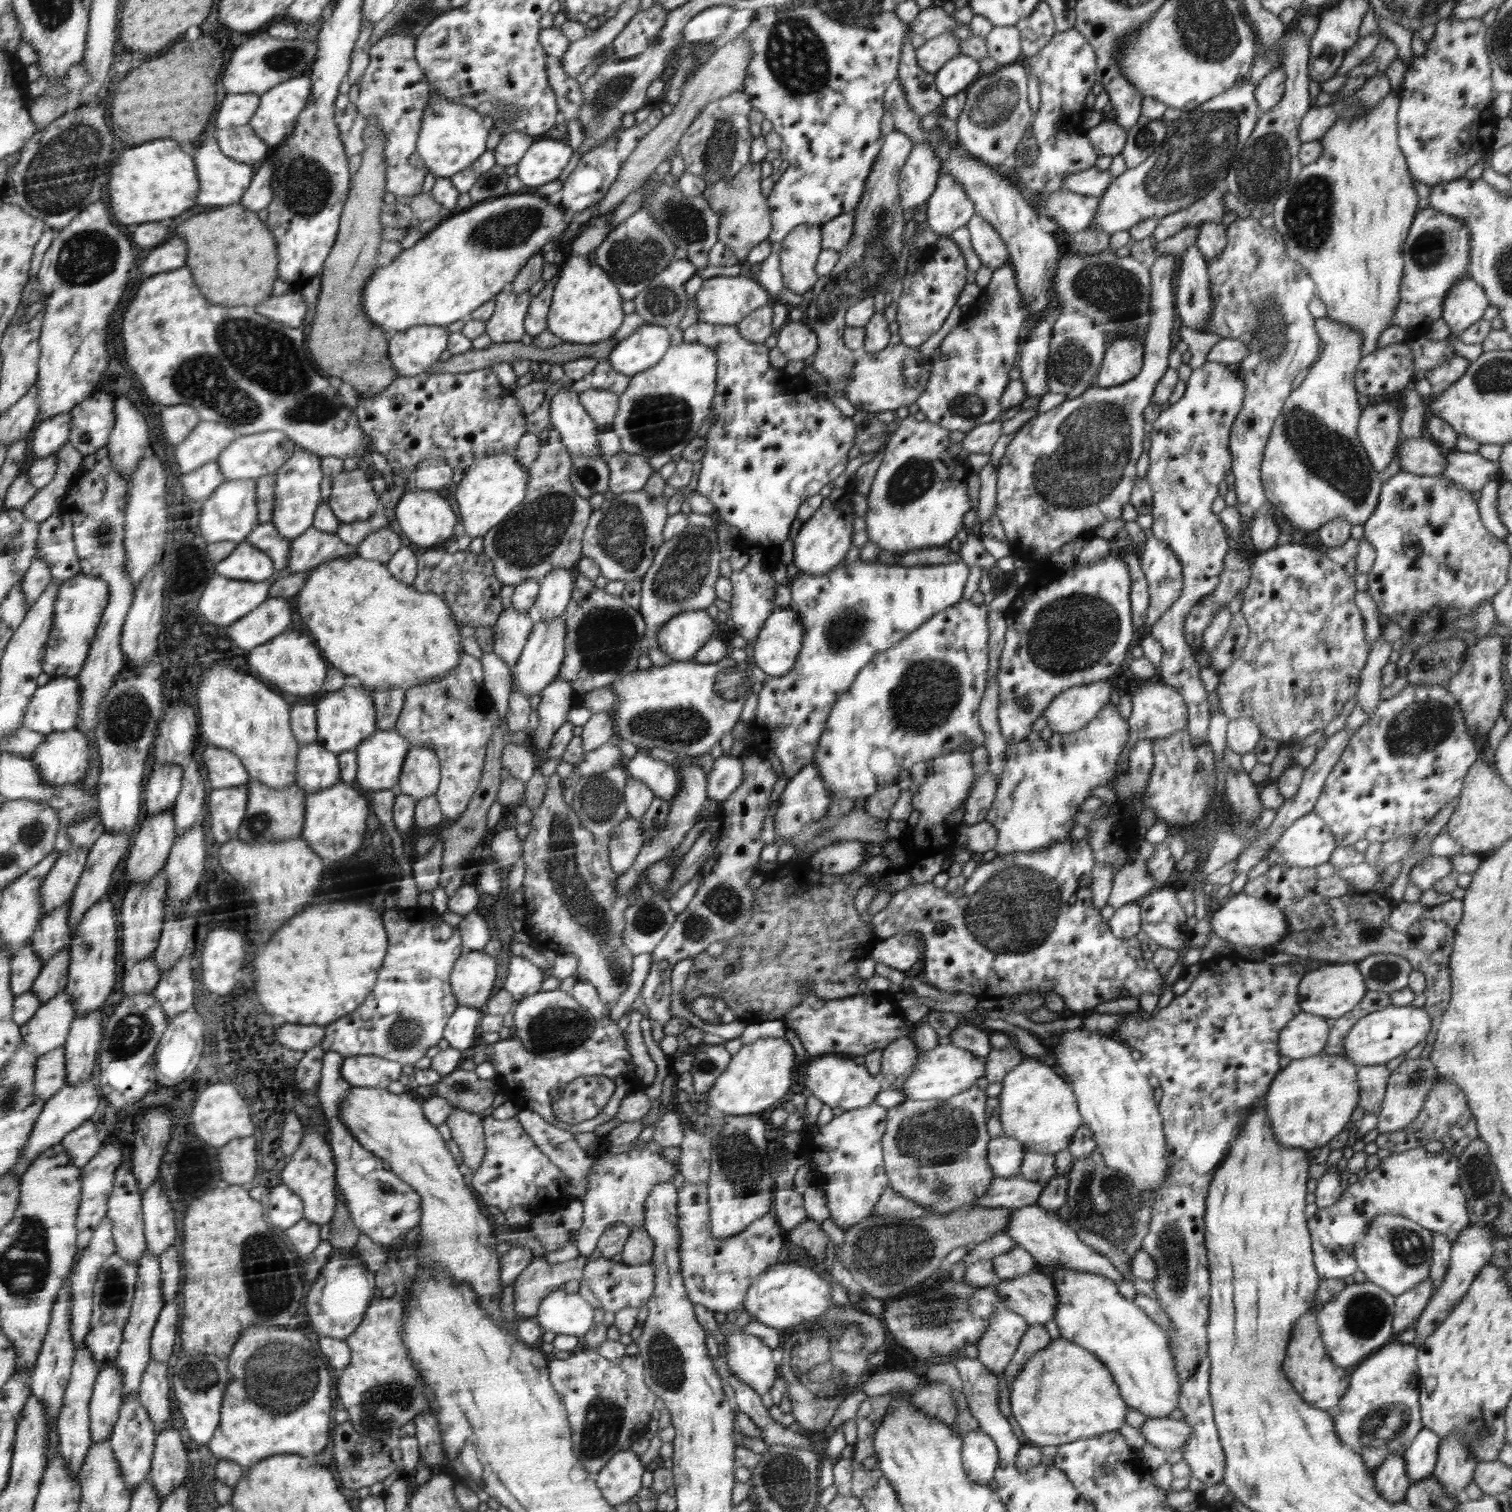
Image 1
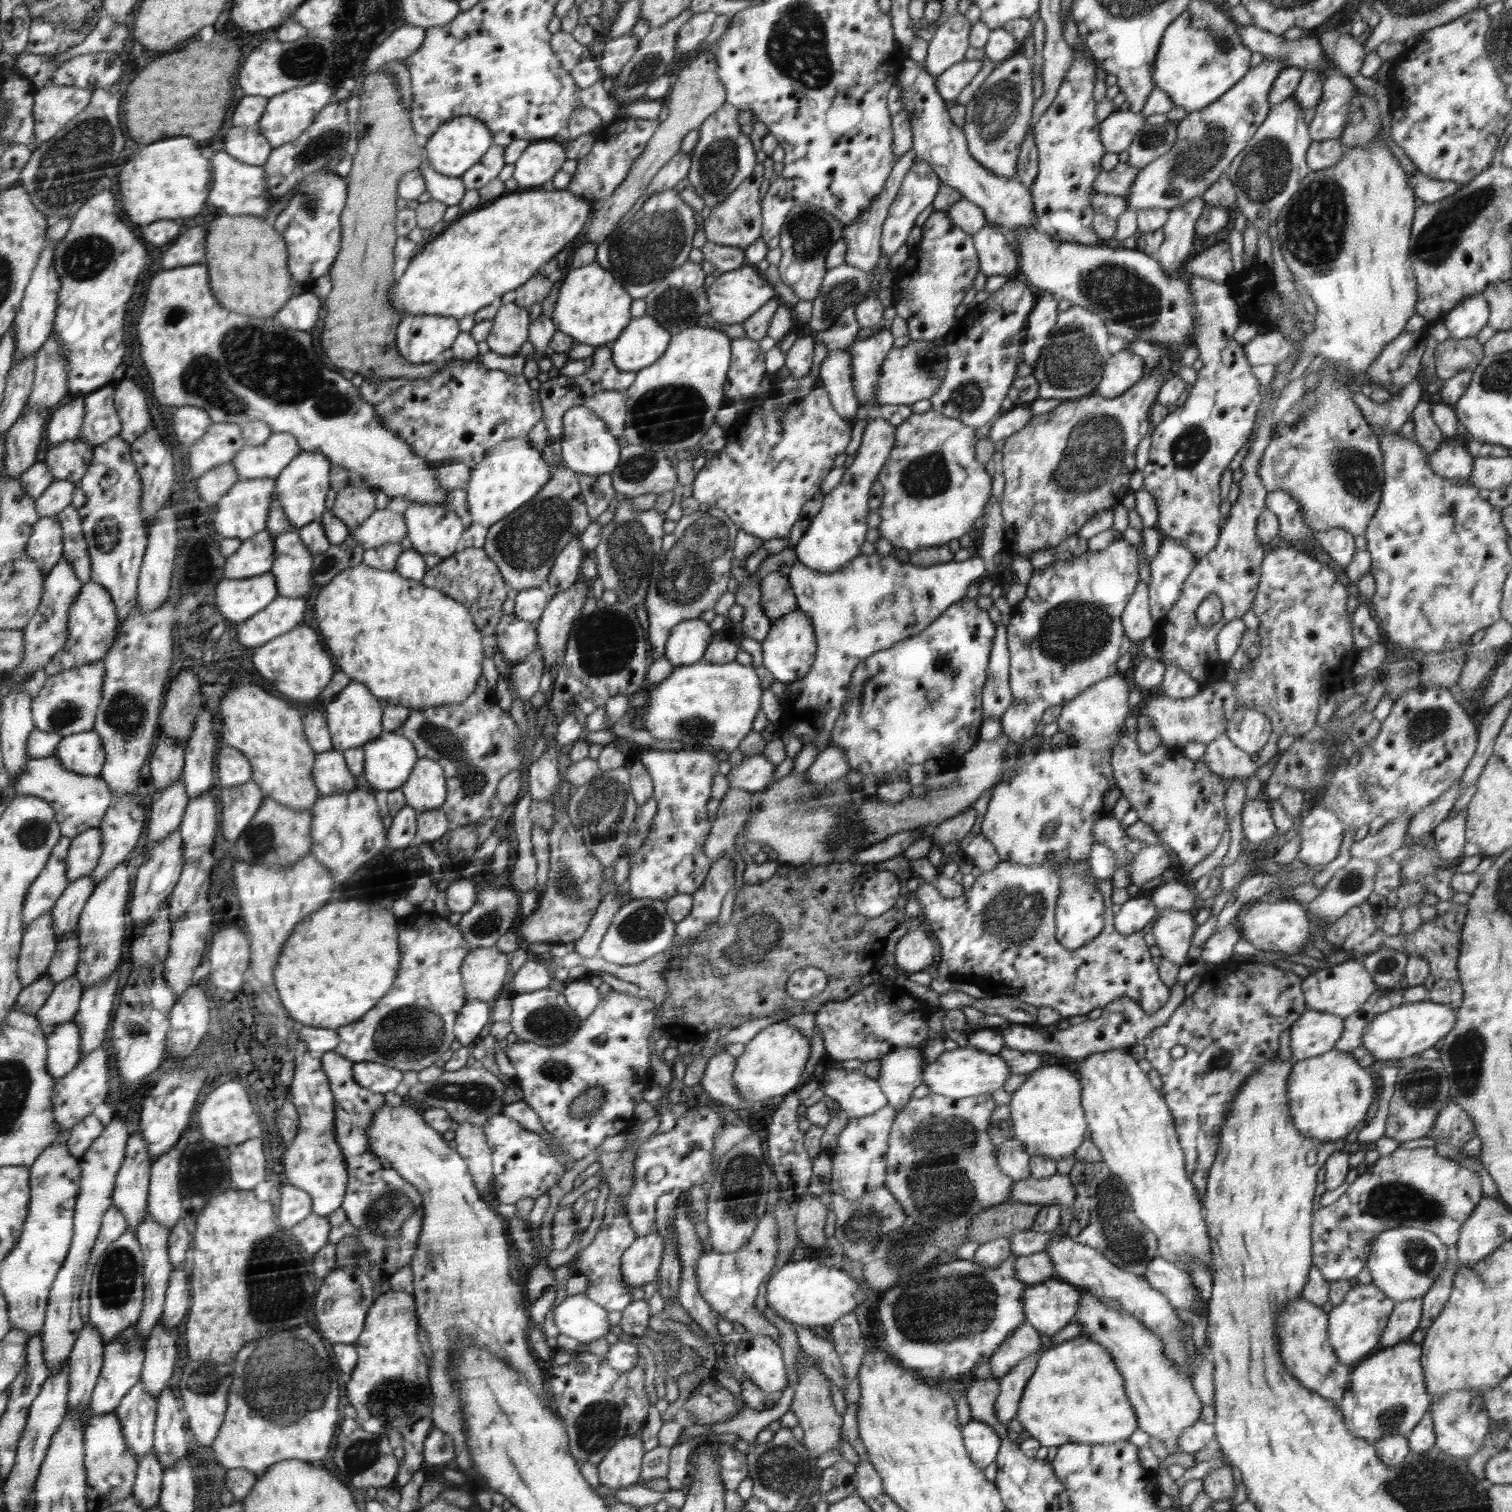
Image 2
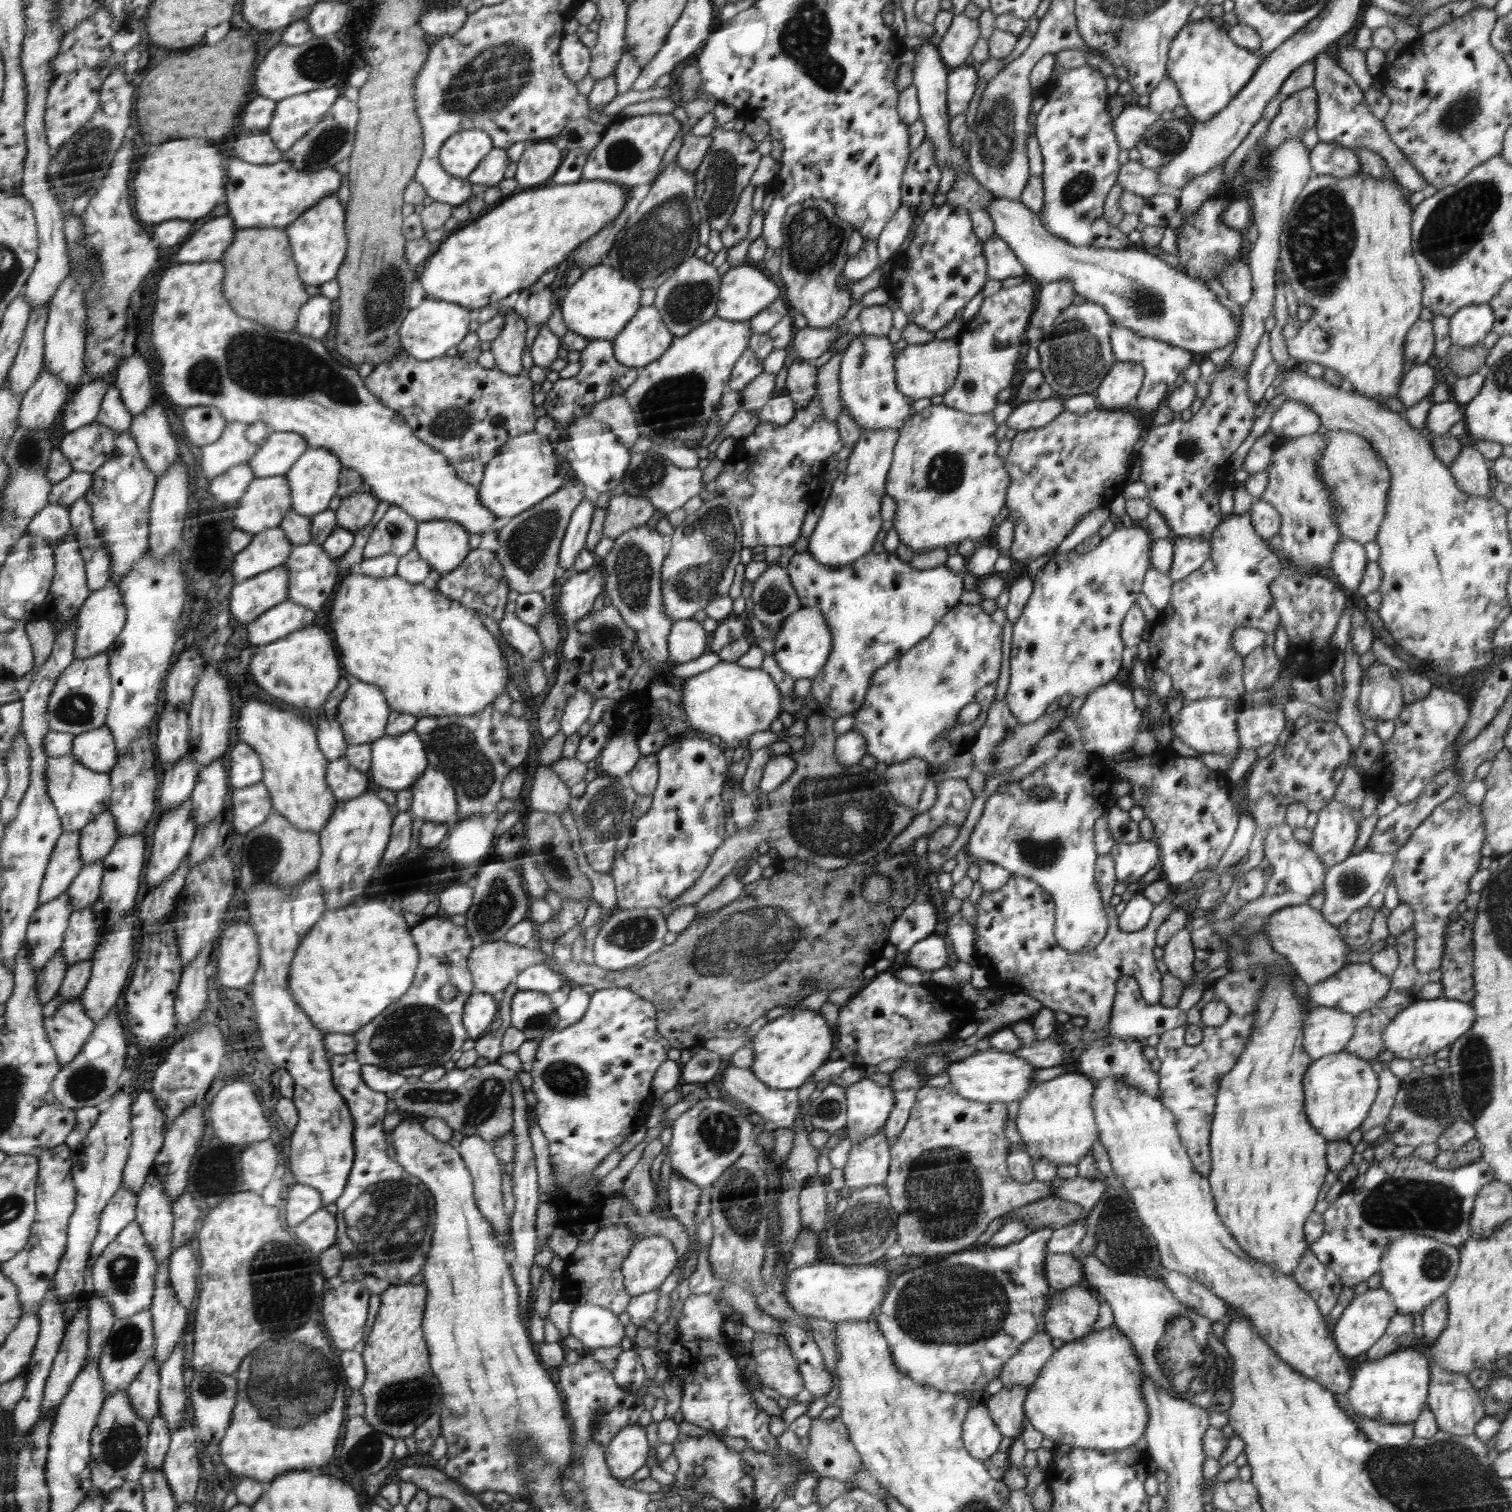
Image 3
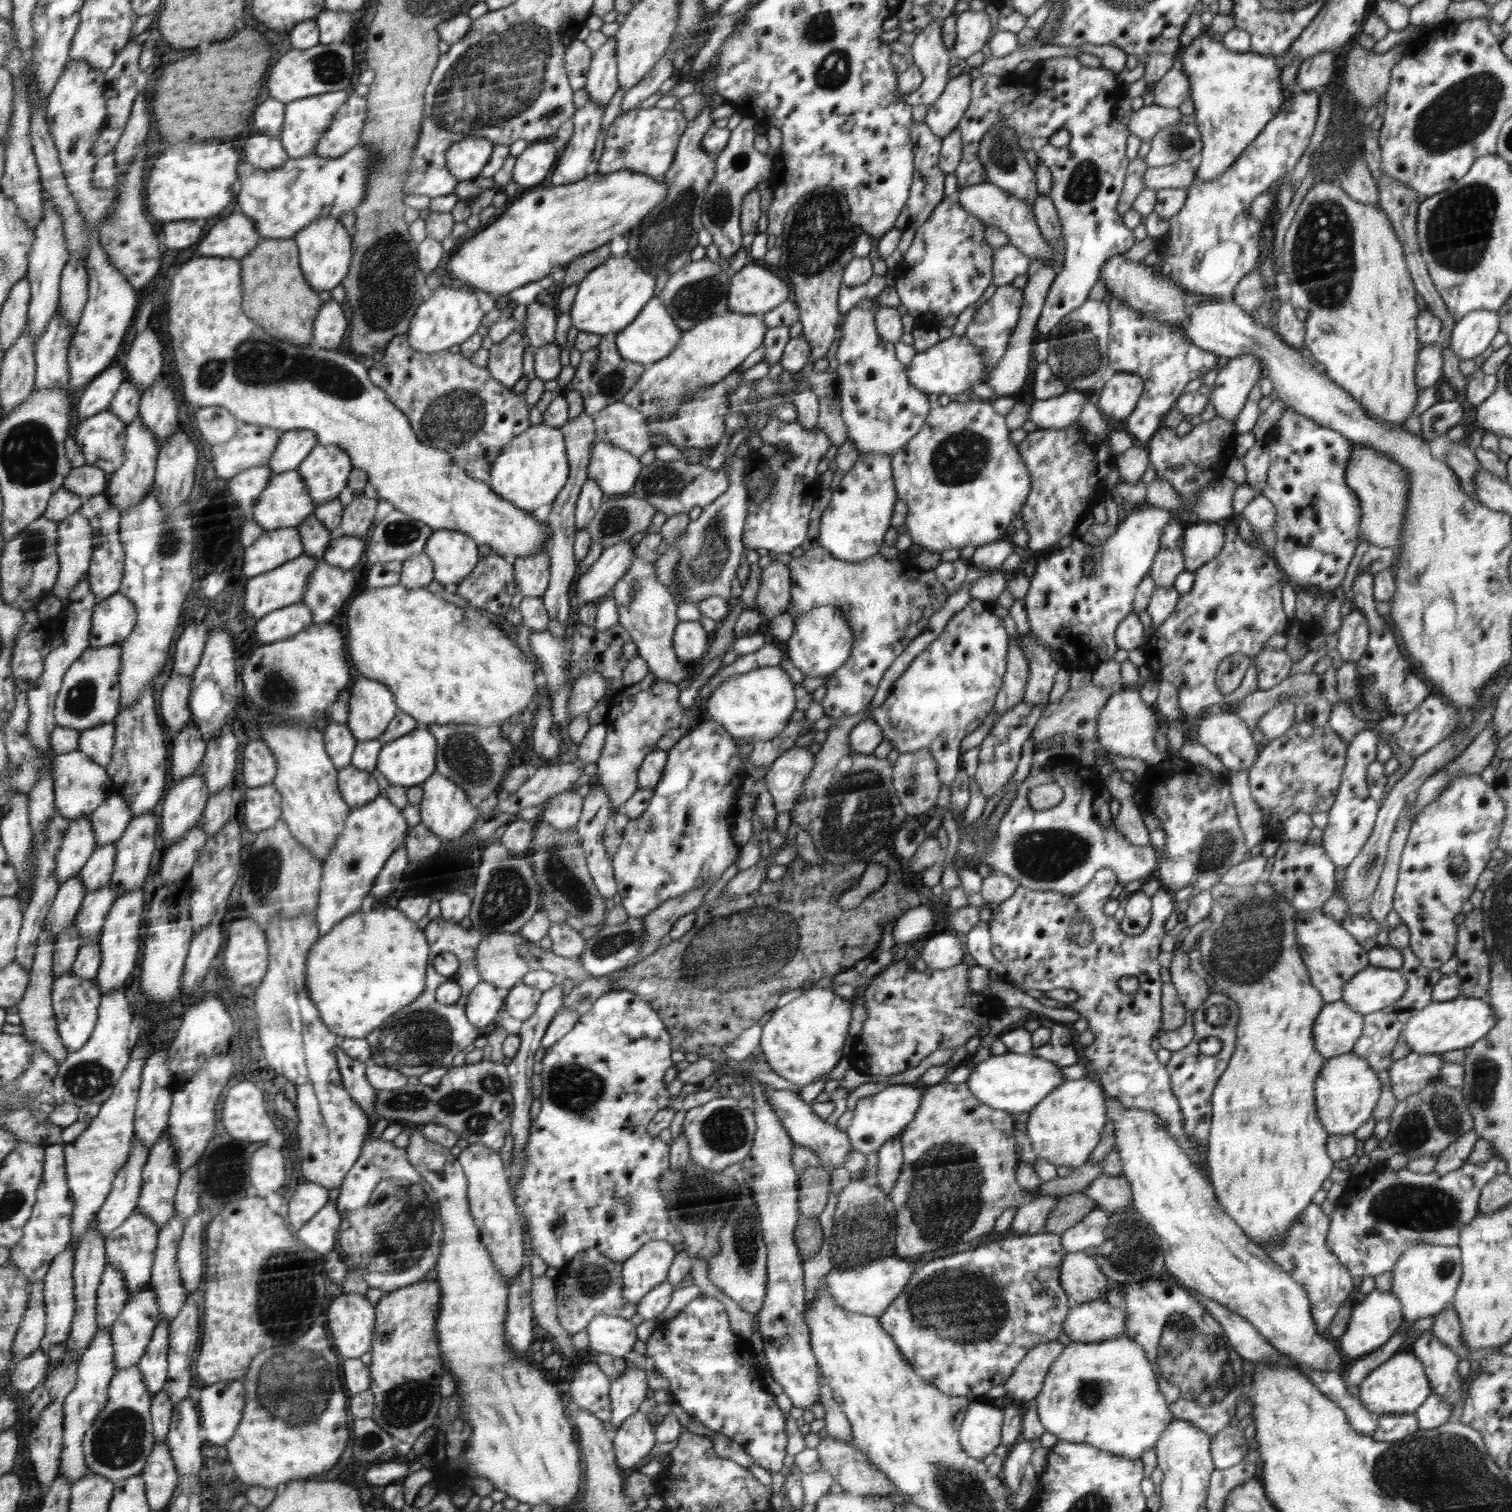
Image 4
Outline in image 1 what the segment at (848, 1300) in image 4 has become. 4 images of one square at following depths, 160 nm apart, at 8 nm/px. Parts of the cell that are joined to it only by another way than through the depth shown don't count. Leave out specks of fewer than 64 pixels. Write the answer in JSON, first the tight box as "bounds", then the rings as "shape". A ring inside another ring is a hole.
{"bounds":[743,1262,833,1330],"shape":[[[790,1262],[790,1264],[778,1263],[778,1266],[766,1269],[764,1273],[758,1276],[757,1284],[753,1285],[749,1290],[749,1296],[743,1309],[745,1308],[748,1315],[752,1317],[752,1321],[760,1321],[760,1323],[777,1330],[786,1330],[792,1326],[816,1322],[829,1312],[829,1308],[833,1303],[831,1296],[832,1288],[826,1284],[829,1280],[826,1279],[824,1282],[824,1278],[826,1279],[824,1273],[818,1276],[814,1272],[813,1267],[810,1266],[800,1266],[800,1264],[794,1264],[794,1262]]]}

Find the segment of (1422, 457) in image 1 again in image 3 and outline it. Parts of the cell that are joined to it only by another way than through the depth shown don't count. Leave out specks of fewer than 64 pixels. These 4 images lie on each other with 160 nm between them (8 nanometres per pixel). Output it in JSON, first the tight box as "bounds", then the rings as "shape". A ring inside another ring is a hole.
{"bounds":[1449,447,1494,497],"shape":[[[1462,447],[1449,468],[1464,492],[1483,497],[1493,496],[1494,476],[1489,461],[1474,447]]]}

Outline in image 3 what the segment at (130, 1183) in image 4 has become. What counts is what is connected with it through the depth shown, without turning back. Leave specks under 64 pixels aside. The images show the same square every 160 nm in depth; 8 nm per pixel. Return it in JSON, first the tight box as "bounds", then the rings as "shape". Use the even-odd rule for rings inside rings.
{"bounds":[88,1187,137,1266],"shape":[[[122,1187],[118,1189],[116,1196],[109,1201],[109,1204],[105,1206],[102,1211],[100,1220],[100,1232],[97,1233],[96,1240],[93,1242],[92,1252],[89,1253],[88,1265],[93,1266],[93,1264],[101,1257],[101,1254],[105,1252],[105,1249],[112,1244],[113,1240],[118,1236],[118,1233],[125,1228],[129,1222],[135,1220],[136,1210],[137,1210],[137,1195],[136,1191],[129,1190],[128,1187]]]}

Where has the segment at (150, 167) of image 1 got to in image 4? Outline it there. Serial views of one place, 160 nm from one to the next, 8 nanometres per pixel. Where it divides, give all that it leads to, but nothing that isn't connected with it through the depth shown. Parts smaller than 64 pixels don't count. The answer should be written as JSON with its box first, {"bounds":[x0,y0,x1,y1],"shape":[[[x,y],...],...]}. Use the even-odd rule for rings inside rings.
{"bounds":[146,142,240,222],"shape":[[[178,142],[178,144],[172,144],[168,150],[164,150],[156,160],[154,160],[154,166],[150,170],[150,186],[146,186],[146,206],[150,208],[150,216],[154,216],[156,220],[162,220],[162,222],[172,222],[172,220],[184,220],[184,218],[210,218],[214,214],[218,214],[220,210],[224,210],[228,204],[230,204],[230,188],[232,184],[239,179],[238,172],[236,172],[236,166],[240,162],[240,156],[238,152],[230,146],[230,144],[216,144],[216,142]]]}

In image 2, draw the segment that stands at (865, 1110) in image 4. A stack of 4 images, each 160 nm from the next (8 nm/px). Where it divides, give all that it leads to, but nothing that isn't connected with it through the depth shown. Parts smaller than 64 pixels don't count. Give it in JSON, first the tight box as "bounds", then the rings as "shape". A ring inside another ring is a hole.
{"bounds":[818,1066,889,1118],"shape":[[[825,1066],[818,1079],[821,1092],[833,1098],[849,1118],[868,1117],[889,1103],[878,1081],[862,1071]]]}

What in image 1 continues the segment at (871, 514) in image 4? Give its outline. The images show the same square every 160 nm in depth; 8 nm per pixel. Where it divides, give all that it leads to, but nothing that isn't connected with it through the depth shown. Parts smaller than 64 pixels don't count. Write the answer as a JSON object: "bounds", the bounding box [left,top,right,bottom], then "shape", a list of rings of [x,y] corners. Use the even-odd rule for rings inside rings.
{"bounds":[793,487,852,575],"shape":[[[836,487],[830,495],[823,498],[820,508],[802,524],[798,534],[793,538],[793,562],[800,571],[812,575],[825,575],[840,564],[846,552],[852,546],[852,504],[842,502],[842,489]]]}

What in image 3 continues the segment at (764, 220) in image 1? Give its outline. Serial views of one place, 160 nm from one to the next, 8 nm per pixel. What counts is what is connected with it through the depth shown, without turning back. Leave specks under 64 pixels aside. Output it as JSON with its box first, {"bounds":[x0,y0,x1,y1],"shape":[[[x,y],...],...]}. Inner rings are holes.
{"bounds":[720,184,755,248],"shape":[[[750,184],[741,194],[735,212],[730,218],[728,228],[720,233],[723,248],[732,248],[741,240],[746,238],[748,234],[750,219],[754,214],[752,209],[752,196],[754,194],[755,186]]]}

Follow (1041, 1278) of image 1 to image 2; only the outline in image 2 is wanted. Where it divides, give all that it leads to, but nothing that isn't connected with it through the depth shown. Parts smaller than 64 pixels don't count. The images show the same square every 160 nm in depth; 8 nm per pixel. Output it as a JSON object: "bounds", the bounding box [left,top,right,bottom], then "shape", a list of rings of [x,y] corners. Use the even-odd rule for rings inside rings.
{"bounds":[1022,1278,1082,1336],"shape":[[[1056,1278],[1030,1285],[1022,1294],[1026,1323],[1034,1326],[1040,1334],[1054,1336],[1064,1326],[1074,1323],[1080,1298],[1082,1292],[1079,1288]]]}

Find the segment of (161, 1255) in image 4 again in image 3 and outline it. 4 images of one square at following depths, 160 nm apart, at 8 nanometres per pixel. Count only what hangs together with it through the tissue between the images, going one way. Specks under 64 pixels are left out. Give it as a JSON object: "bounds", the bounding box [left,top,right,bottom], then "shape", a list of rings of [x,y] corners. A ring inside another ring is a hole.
{"bounds":[149,1258,191,1371],"shape":[[[169,1258],[158,1264],[156,1293],[153,1295],[153,1305],[149,1310],[153,1314],[153,1327],[156,1334],[156,1352],[152,1360],[158,1363],[160,1367],[158,1371],[160,1371],[191,1319],[188,1308],[182,1307],[174,1295],[169,1277]]]}

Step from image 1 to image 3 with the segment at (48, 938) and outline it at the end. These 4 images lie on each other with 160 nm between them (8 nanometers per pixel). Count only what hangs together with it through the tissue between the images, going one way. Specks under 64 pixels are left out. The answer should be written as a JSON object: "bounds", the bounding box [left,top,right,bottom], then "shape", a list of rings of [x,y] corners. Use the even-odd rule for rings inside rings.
{"bounds":[65,860,104,910],"shape":[[[103,860],[83,865],[65,893],[69,896],[74,910],[86,908],[96,902],[102,892],[102,878],[104,878]]]}

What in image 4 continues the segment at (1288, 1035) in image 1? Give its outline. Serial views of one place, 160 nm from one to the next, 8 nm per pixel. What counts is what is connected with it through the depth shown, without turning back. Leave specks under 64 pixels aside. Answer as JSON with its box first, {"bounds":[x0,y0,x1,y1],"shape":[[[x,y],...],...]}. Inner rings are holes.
{"bounds":[1313,1000,1364,1059],"shape":[[[1342,1000],[1326,1003],[1313,1024],[1315,1049],[1325,1059],[1352,1052],[1362,1034],[1364,1017]]]}

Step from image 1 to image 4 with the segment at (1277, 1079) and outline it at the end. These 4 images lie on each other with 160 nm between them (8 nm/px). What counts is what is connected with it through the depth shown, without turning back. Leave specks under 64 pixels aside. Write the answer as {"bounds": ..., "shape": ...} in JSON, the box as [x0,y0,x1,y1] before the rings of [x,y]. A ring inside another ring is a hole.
{"bounds":[1315,1052,1383,1135],"shape":[[[1354,1052],[1325,1059],[1315,1081],[1317,1119],[1329,1135],[1350,1134],[1358,1130],[1372,1116],[1383,1086],[1368,1061]]]}

